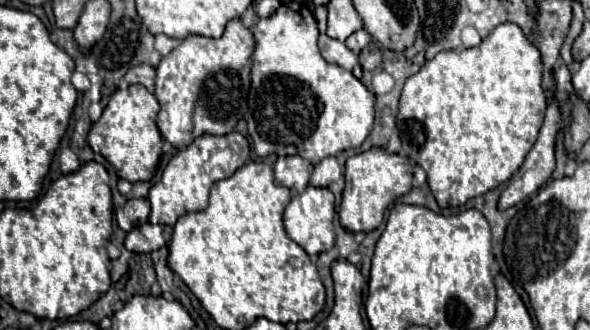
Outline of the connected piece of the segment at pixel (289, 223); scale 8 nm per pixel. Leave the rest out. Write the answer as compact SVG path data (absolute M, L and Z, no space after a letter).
M308 186L302 194L296 194L284 212L284 224L288 236L306 250L310 258L316 258L320 252L330 250L336 242L334 234L334 194L328 188Z

